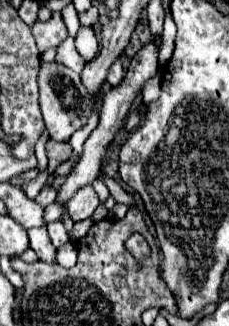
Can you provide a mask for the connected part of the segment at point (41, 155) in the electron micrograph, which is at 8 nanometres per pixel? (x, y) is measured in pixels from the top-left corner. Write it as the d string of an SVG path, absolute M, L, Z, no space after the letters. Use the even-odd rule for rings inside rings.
M45 129L41 134L41 139L39 139L35 145L35 156L38 161L37 171L39 171L39 173L43 173L43 171L47 169L47 163L49 163L49 161L47 161L47 153L45 149L45 144L49 138L49 133L47 129Z

